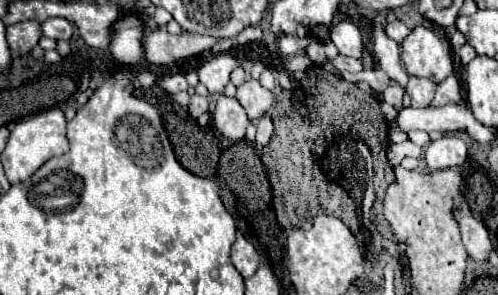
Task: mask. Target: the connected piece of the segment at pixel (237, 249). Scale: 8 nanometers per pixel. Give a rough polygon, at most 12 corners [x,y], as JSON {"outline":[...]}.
{"outline":[[240,233],[232,245],[232,265],[248,279],[260,257]]}

